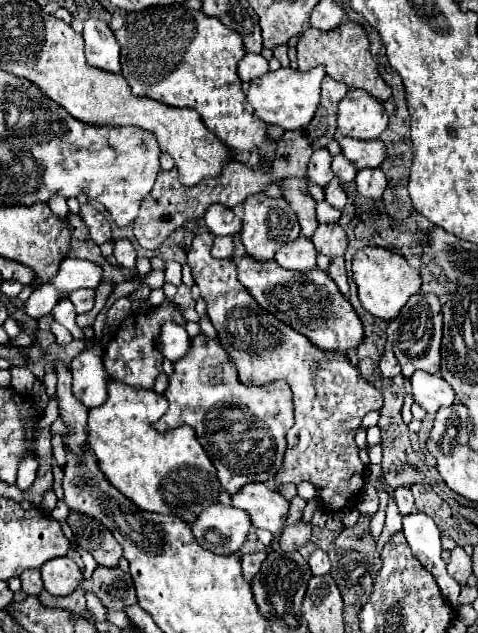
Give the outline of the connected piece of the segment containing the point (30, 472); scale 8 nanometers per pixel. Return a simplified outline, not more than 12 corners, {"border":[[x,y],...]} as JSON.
{"border":[[22,460],[16,486],[28,490],[36,478],[38,460]]}

